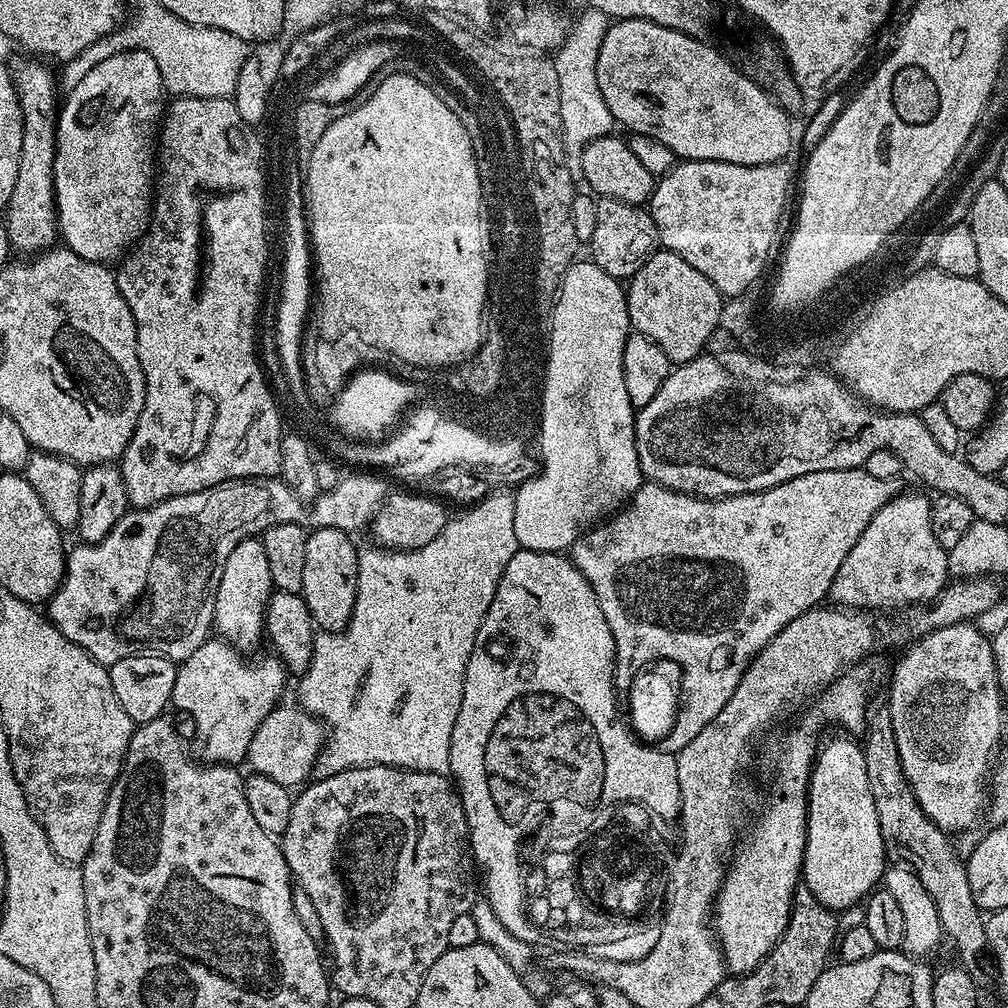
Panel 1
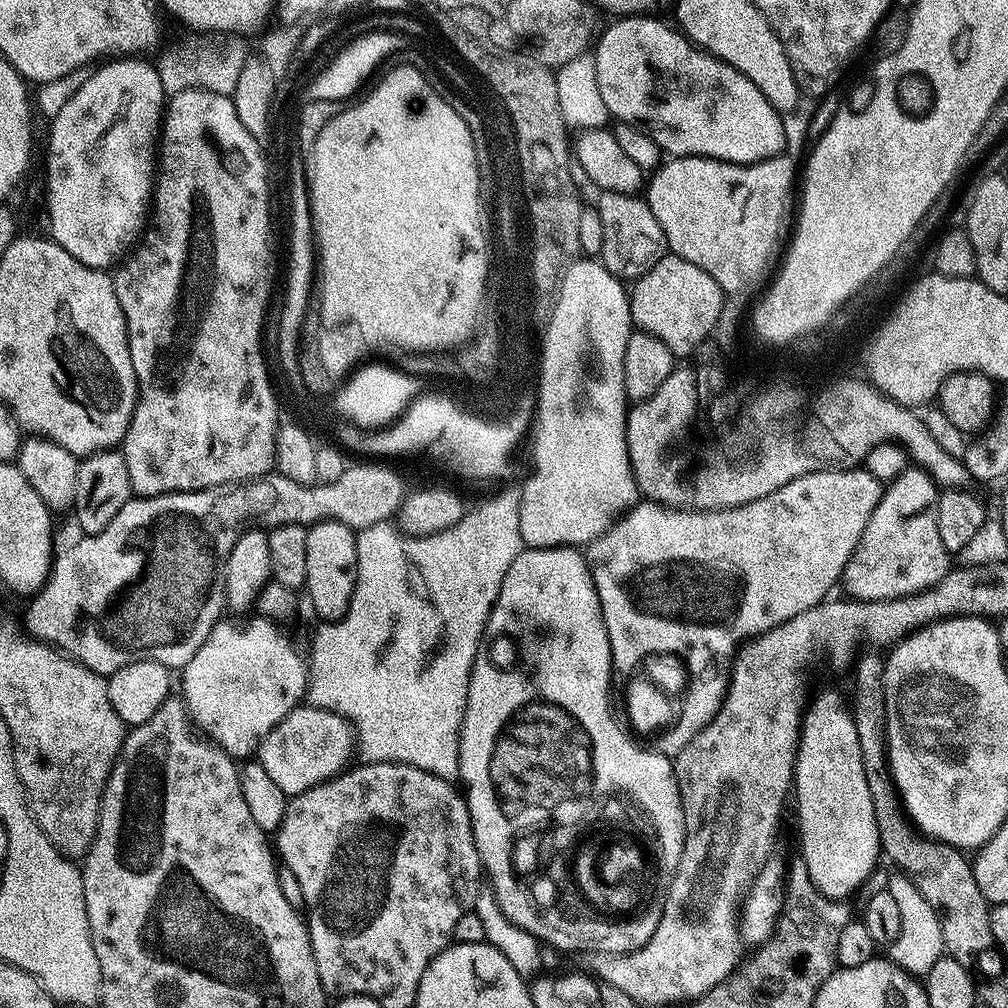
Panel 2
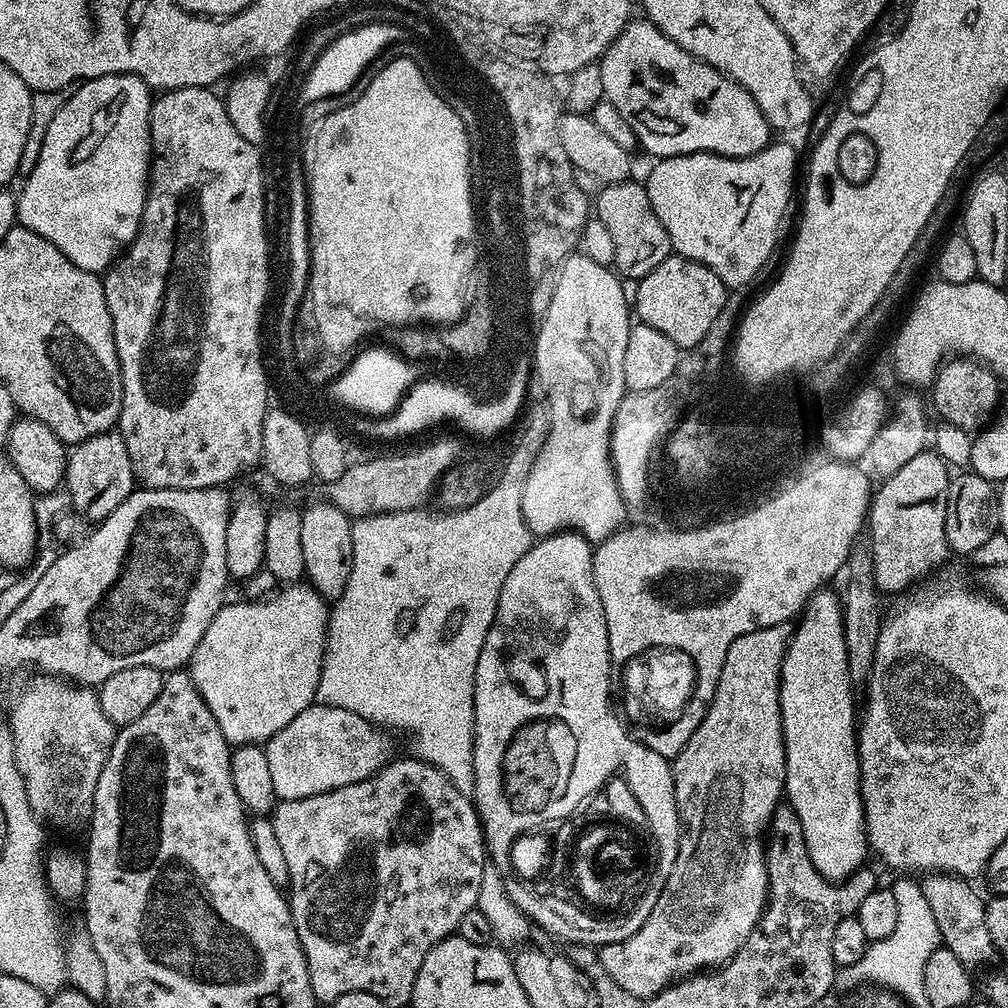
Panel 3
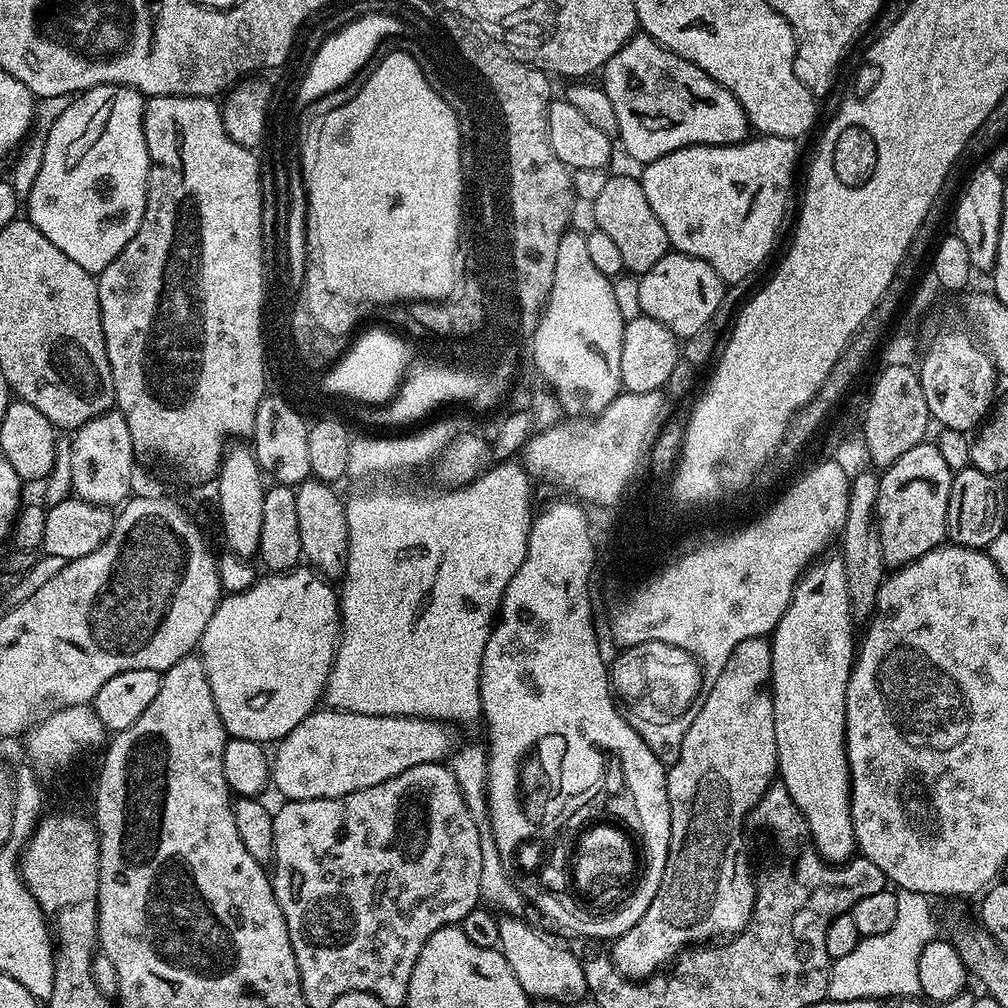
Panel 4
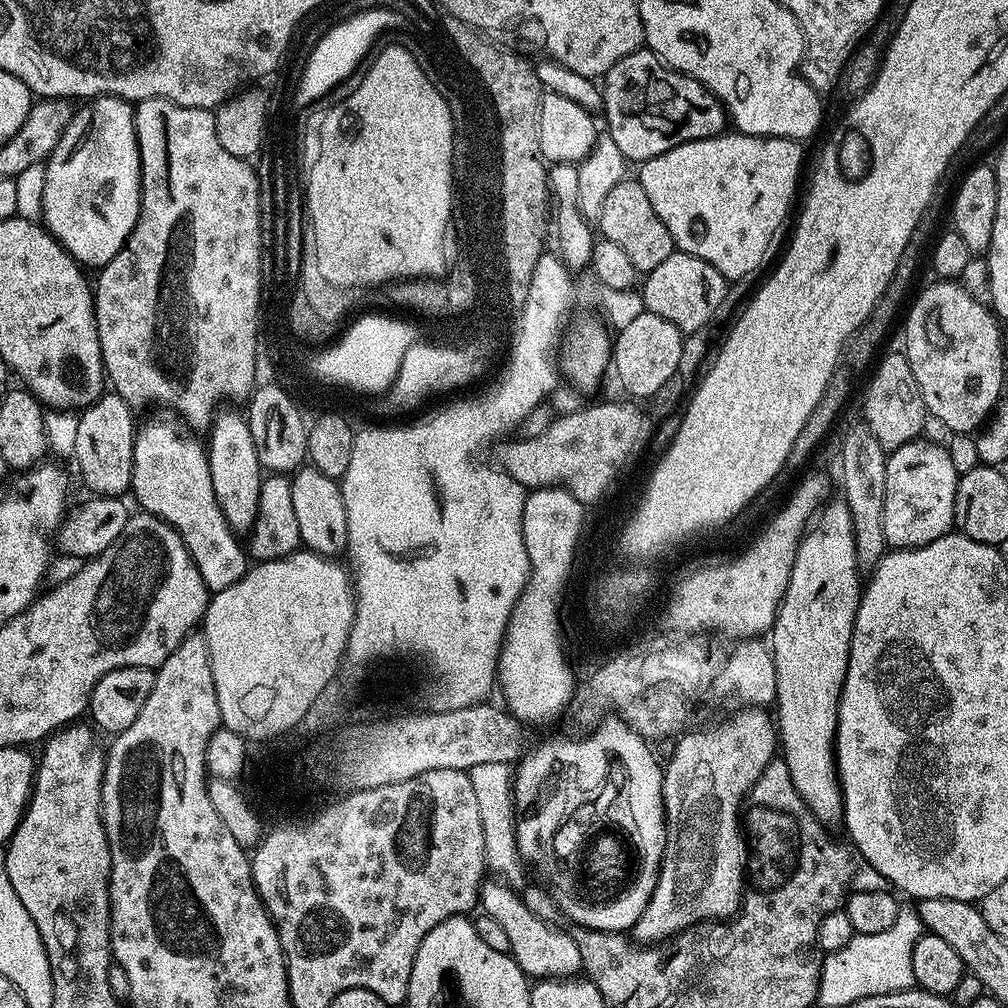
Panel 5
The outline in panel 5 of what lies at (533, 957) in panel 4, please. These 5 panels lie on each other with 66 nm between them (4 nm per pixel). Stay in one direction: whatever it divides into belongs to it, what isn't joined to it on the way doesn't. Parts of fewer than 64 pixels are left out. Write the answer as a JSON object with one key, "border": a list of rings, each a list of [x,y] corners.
{"border":[[[503,882],[492,883],[496,884],[485,883],[481,887],[479,907],[483,915],[494,918],[494,922],[502,925],[506,938],[510,938],[510,955],[524,975],[529,978],[567,978],[577,975],[581,971],[582,954],[578,954],[572,932],[552,928],[556,926],[526,910],[523,895],[519,891]]]}

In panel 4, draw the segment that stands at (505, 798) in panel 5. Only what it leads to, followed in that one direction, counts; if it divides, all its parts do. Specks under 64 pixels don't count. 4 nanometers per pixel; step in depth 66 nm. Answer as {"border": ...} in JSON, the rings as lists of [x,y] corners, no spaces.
{"border":[[[457,747],[450,756],[450,767],[458,786],[464,795],[466,806],[478,826],[480,835],[480,845],[482,846],[482,882],[480,883],[480,899],[487,907],[505,916],[525,915],[526,901],[524,895],[514,886],[514,882],[509,878],[507,870],[502,866],[500,851],[492,833],[492,820],[488,817],[488,794],[486,785],[488,782],[488,761],[483,747],[480,748],[460,748]]]}

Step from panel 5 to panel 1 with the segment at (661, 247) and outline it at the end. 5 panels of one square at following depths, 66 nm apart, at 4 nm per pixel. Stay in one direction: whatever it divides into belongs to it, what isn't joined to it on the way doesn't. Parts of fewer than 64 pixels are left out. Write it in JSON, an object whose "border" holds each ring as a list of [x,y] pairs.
{"border":[[[606,196],[596,200],[596,209],[598,214],[590,241],[590,259],[616,280],[627,281],[660,248],[658,226],[654,226],[654,218],[647,207],[639,204],[627,204]]]}

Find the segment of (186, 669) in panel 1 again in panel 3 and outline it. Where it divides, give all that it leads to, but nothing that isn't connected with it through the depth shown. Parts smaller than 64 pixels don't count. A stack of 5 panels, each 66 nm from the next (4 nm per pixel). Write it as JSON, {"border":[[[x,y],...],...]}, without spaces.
{"border":[[[292,582],[263,598],[248,598],[245,601],[245,604],[225,603],[224,607],[218,610],[218,614],[214,614],[214,622],[210,622],[210,626],[206,626],[206,634],[202,634],[202,642],[198,642],[190,661],[192,681],[198,686],[198,692],[202,694],[206,706],[210,706],[210,714],[214,714],[214,722],[218,722],[218,730],[222,730],[222,734],[232,746],[263,745],[271,736],[278,734],[278,730],[282,730],[282,726],[294,722],[294,718],[298,718],[298,714],[302,714],[302,710],[306,710],[314,703],[318,690],[318,678],[322,674],[322,666],[324,665],[324,643],[328,637],[330,615],[329,609],[325,607],[324,597],[318,595],[315,588],[307,582]]]}

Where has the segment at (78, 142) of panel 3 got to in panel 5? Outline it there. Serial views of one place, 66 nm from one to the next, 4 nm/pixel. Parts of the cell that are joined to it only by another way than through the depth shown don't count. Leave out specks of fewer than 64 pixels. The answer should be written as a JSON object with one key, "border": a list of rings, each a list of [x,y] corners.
{"border":[[[98,96],[87,101],[85,108],[77,107],[72,113],[72,121],[66,126],[66,130],[62,134],[62,138],[58,138],[58,146],[54,146],[54,150],[49,154],[44,169],[46,170],[46,186],[42,189],[42,217],[43,227],[47,229],[49,235],[66,249],[72,259],[85,269],[99,270],[105,264],[109,264],[114,258],[114,254],[118,254],[118,250],[124,248],[124,243],[130,238],[130,234],[134,230],[134,226],[138,222],[138,214],[140,213],[140,151],[136,142],[136,113],[133,105],[127,100],[118,98],[117,96]]]}

